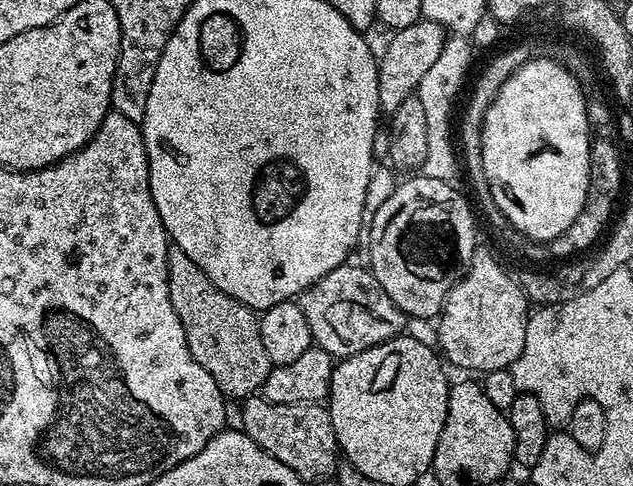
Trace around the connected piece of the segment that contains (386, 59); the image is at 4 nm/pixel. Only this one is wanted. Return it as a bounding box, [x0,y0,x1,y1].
[378,19,448,113]

